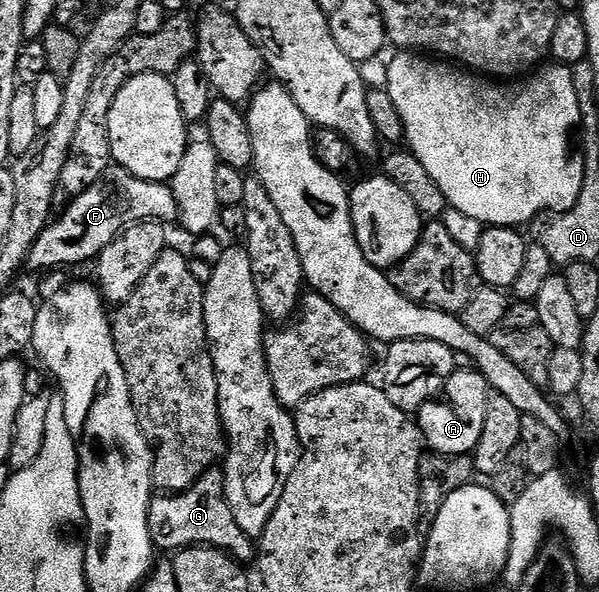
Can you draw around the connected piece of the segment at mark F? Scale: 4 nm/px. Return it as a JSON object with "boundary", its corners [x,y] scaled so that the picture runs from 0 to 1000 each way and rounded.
{"boundary":[[[187,277],[164,307],[120,334],[100,361],[105,363],[100,368],[97,363],[73,385],[68,399],[62,399],[45,434],[45,449],[50,454],[92,459],[100,453],[112,453],[105,449],[132,449],[137,443],[157,444],[165,427],[182,419],[192,400],[215,382],[254,372],[274,378],[285,378],[285,373],[290,377],[299,365],[299,346],[280,309],[225,301],[212,287]]]}

